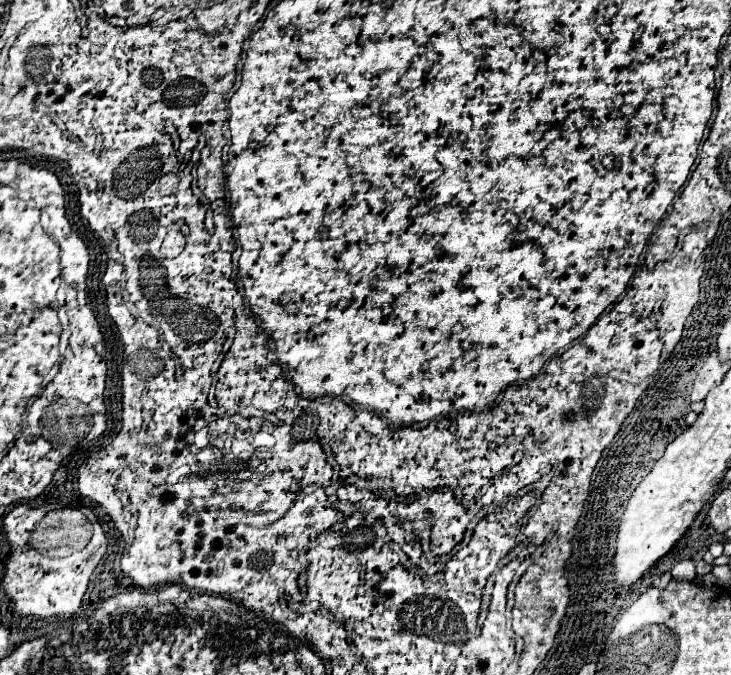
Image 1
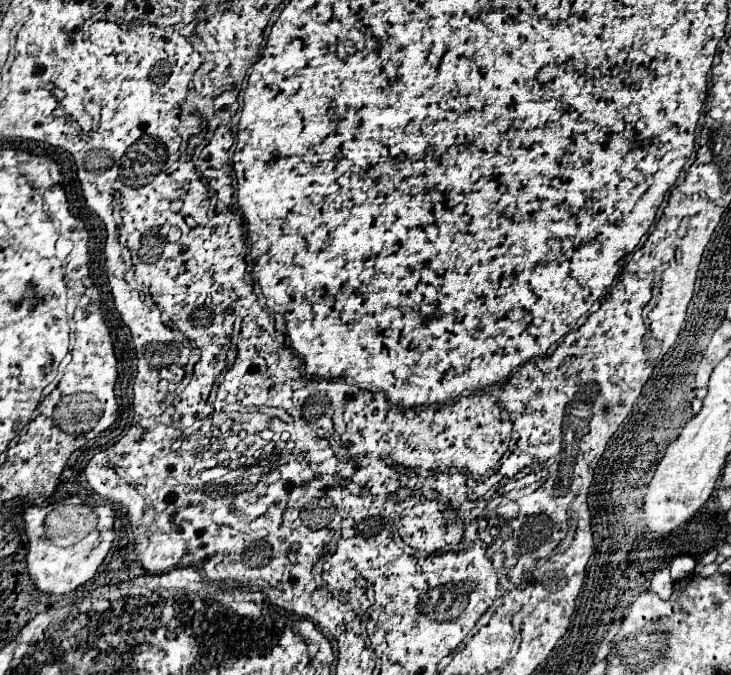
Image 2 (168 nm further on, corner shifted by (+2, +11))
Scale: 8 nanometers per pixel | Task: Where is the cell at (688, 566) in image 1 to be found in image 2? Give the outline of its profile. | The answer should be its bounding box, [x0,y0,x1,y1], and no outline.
[671,555,695,581]

